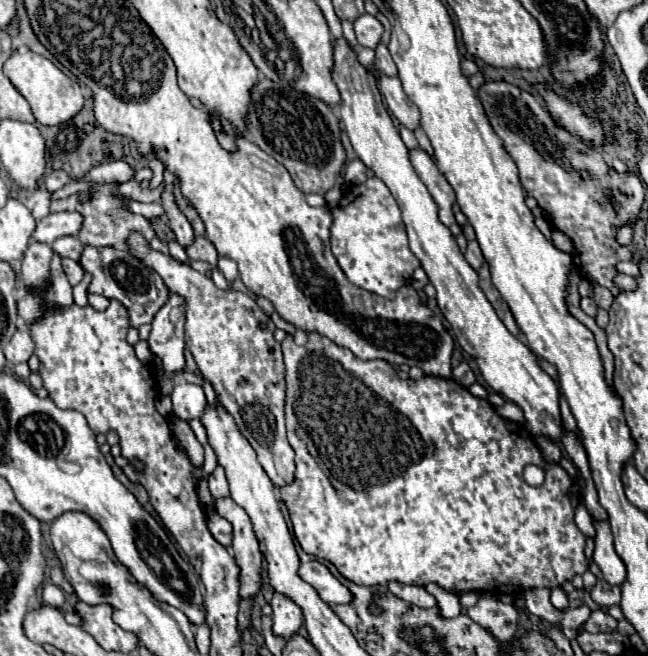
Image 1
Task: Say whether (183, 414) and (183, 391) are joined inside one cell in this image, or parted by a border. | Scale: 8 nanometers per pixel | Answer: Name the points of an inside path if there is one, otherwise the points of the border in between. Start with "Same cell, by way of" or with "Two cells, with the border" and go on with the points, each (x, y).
Same cell, by way of (178, 399)

